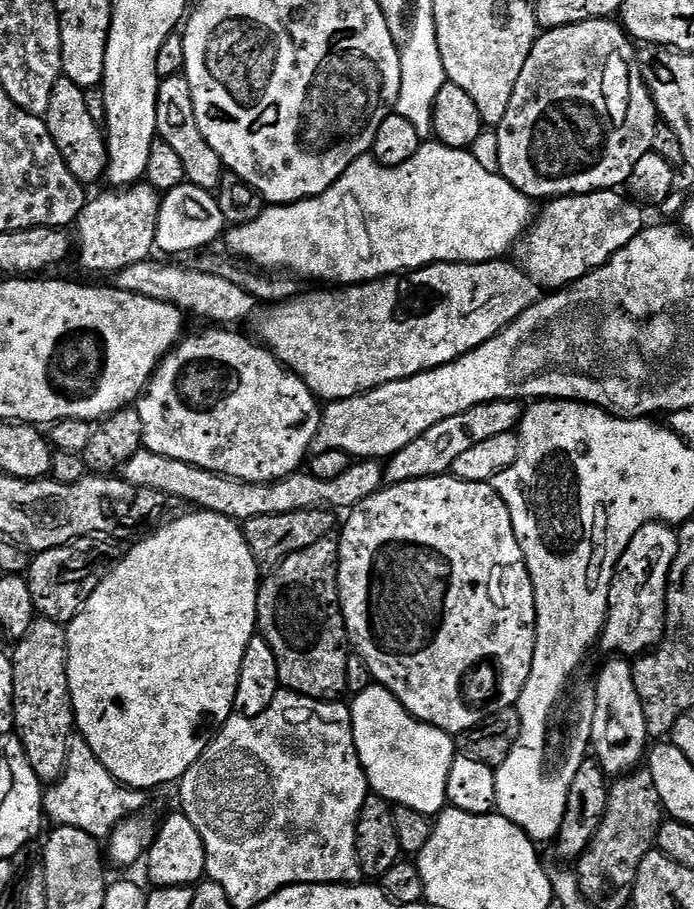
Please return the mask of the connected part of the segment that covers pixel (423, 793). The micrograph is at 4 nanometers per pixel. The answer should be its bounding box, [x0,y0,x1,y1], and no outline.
[350,682,458,818]

